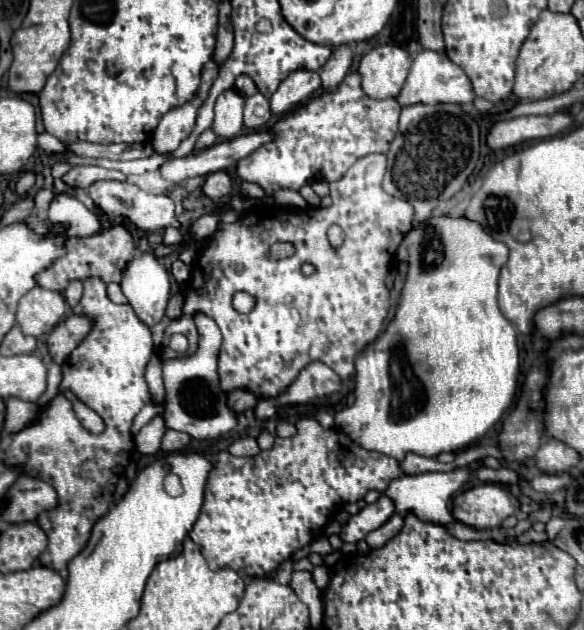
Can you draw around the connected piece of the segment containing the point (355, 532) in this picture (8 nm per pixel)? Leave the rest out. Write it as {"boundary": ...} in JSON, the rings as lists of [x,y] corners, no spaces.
{"boundary":[[[382,494],[375,504],[367,504],[359,514],[351,516],[349,522],[341,528],[339,536],[343,538],[343,542],[359,542],[371,530],[377,530],[379,526],[383,526],[393,512],[395,512],[393,502],[385,494]]]}

